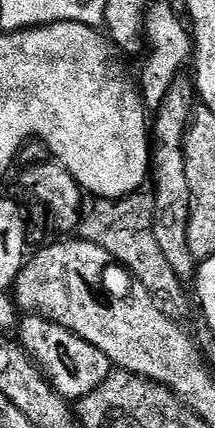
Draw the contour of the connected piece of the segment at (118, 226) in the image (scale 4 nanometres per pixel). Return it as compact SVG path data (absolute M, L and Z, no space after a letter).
M137 192L128 198L111 200L111 199L89 199L86 209L83 211L78 234L83 241L97 244L100 248L105 248L108 255L113 258L115 263L119 262L138 280L137 285L155 297L156 302L165 310L170 317L177 320L185 320L194 314L194 306L188 303L188 298L184 295L183 281L177 278L176 273L166 258L162 255L161 249L158 248L157 238L153 236L151 217L154 210L153 197L145 192Z

